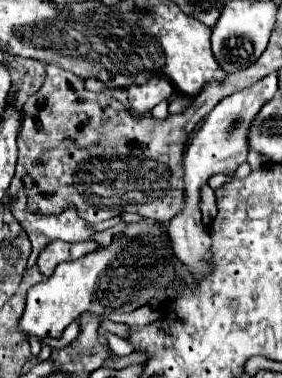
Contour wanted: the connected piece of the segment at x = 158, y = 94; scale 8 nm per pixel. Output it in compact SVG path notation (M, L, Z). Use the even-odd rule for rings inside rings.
M158 78L158 80L150 80L146 84L130 86L128 100L130 100L132 110L142 116L142 114L150 112L162 100L170 100L172 92L174 92L172 82L168 78Z

